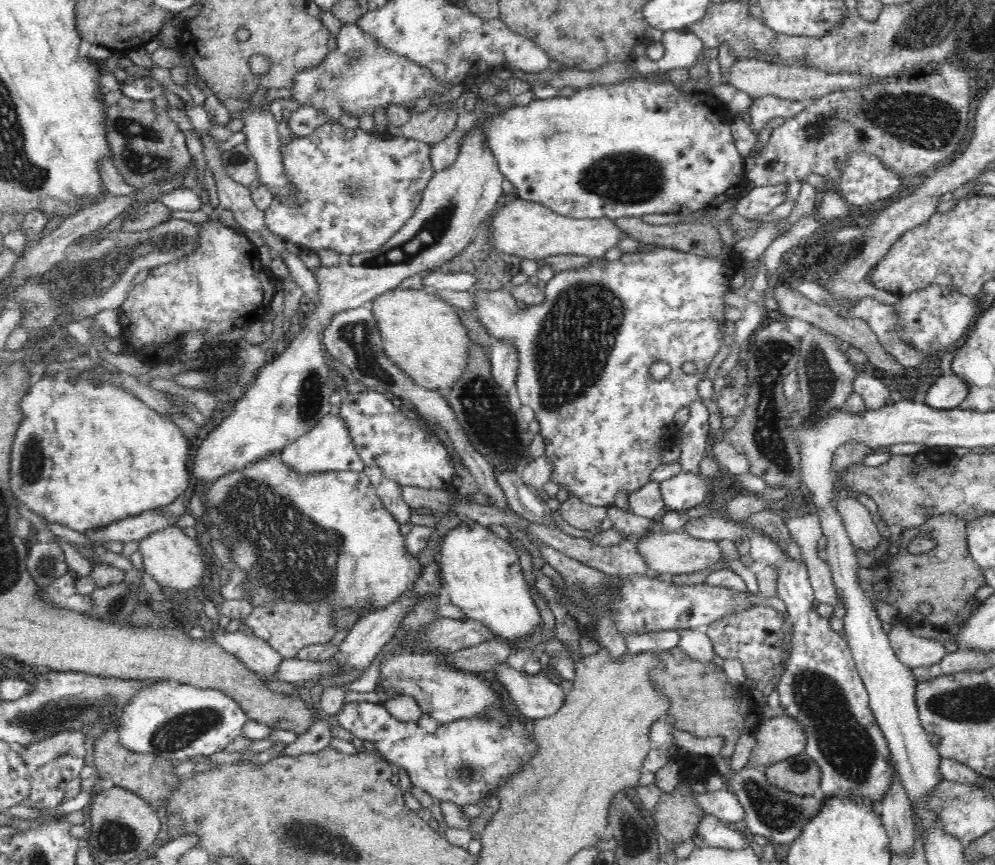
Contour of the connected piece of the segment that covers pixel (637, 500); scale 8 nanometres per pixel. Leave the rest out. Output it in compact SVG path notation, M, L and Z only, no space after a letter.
M650 481L640 490L629 494L629 510L636 516L653 519L658 513L666 509L663 496L661 496L661 483Z

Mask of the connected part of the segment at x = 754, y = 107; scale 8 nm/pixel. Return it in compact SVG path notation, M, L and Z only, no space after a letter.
M763 96L752 101L749 115L752 117L753 132L760 134L760 130L772 118L794 118L802 108L810 104L810 99L803 101L790 101L776 96Z

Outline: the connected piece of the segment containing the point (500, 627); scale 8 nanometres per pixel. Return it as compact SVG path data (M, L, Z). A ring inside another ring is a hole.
M462 522L442 538L439 553L441 587L448 592L452 604L462 609L466 618L485 624L501 638L526 636L542 622L521 573L518 554L491 528L476 522Z

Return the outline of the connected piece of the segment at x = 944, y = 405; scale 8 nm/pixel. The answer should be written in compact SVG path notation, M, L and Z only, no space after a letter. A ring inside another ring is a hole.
M954 373L943 375L929 385L923 404L935 410L954 410L962 405L968 392L966 383Z

